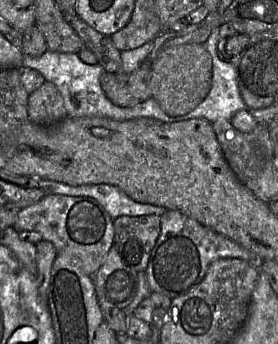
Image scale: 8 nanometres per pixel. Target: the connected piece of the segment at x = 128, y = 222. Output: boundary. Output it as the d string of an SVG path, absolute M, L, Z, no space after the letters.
M120 216L113 224L114 244L125 263L138 273L146 270L161 233L161 216Z

